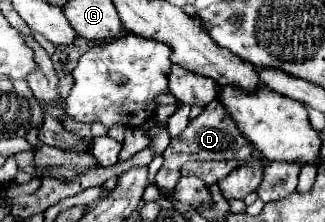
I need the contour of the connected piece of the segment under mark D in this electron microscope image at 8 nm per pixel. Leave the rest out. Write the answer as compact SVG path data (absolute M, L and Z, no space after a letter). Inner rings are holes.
M212 100L204 108L204 112L200 116L196 116L186 126L186 130L180 136L170 140L170 146L162 154L164 156L164 164L158 170L158 174L156 174L156 186L162 192L172 190L172 186L176 186L176 182L182 176L180 174L182 168L178 168L178 166L182 166L184 162L192 162L192 160L198 160L198 162L204 162L204 160L238 160L238 162L244 162L244 160L248 160L252 156L252 152L254 152L254 148L240 134L240 130L236 128L232 116L228 114L228 110L218 100ZM170 148L172 148L172 152L170 152Z

